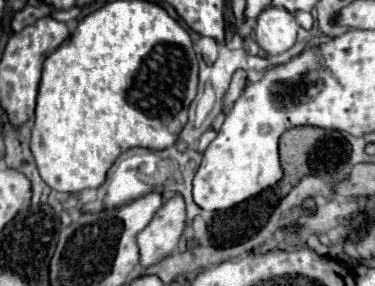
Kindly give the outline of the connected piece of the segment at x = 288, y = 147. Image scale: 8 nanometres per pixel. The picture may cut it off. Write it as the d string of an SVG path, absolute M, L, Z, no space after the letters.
M298 126L298 128L290 128L280 136L280 162L284 168L284 178L278 182L280 188L280 196L286 196L304 176L308 174L316 174L316 176L324 176L326 172L338 174L338 170L346 168L346 162L350 160L350 152L352 146L338 136L332 136L330 130L324 128L314 128L314 126Z

